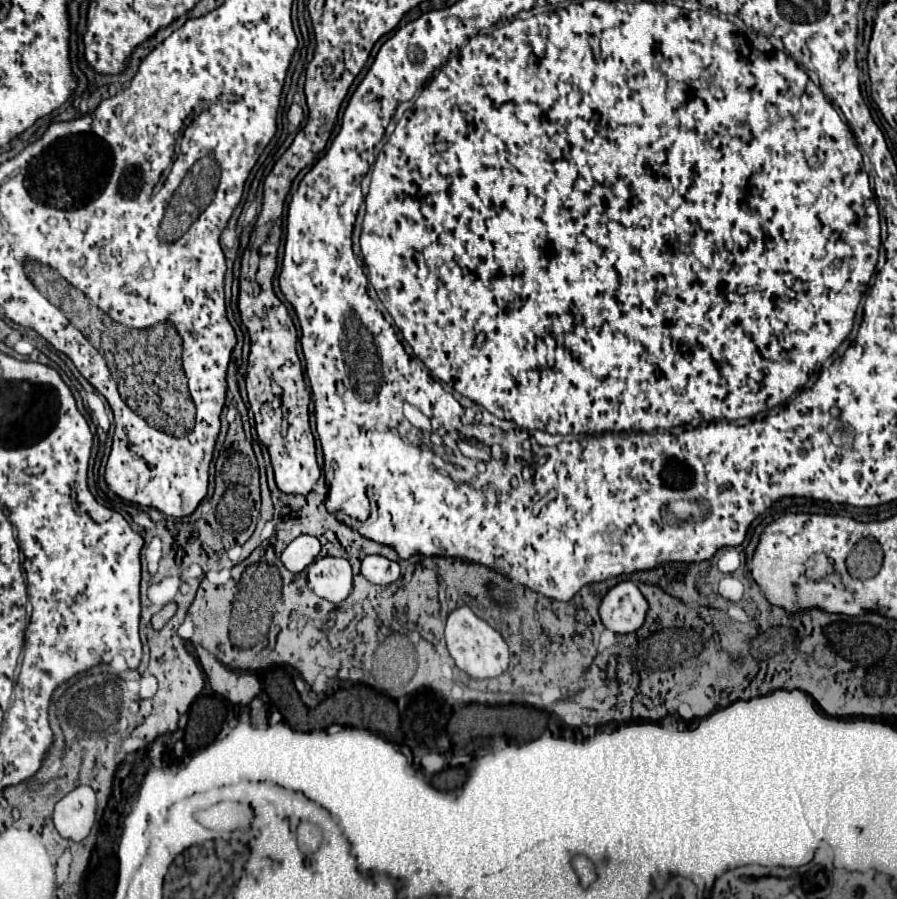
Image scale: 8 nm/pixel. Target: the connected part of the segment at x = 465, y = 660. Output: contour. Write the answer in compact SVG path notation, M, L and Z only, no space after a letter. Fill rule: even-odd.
M462 605L448 615L446 643L458 669L462 669L474 679L498 677L508 669L508 645L504 637L494 627L490 627L484 619L480 619L468 605Z

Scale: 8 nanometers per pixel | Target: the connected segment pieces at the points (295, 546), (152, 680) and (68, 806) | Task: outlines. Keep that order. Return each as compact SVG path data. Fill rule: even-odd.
M301 535L284 549L282 565L292 573L300 573L318 557L321 548L321 543L316 537Z
M144 673L140 677L140 697L150 699L156 693L156 677L150 673Z
M78 786L60 799L54 807L54 825L58 833L70 841L88 837L94 825L96 793L89 786Z

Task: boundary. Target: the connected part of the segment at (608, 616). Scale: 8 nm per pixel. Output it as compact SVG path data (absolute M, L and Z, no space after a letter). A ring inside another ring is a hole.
M620 581L604 595L598 613L606 629L628 634L642 627L648 608L648 602L632 581Z

